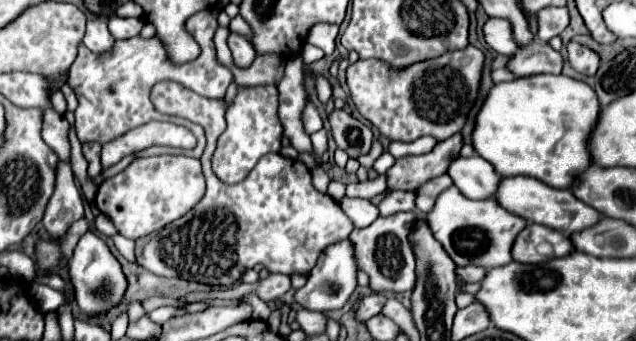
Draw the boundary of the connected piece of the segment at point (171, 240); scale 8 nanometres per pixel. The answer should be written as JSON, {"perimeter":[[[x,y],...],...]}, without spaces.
{"perimeter":[[[158,82],[152,90],[158,112],[188,118],[206,132],[206,148],[200,158],[206,176],[206,194],[178,222],[138,240],[136,258],[146,270],[166,276],[196,280],[208,286],[230,286],[240,282],[242,272],[256,264],[268,264],[272,273],[308,276],[318,256],[332,244],[346,240],[352,222],[336,200],[320,194],[312,186],[310,170],[304,162],[266,154],[240,184],[224,184],[210,168],[210,158],[218,136],[226,130],[226,106],[222,100],[208,100],[176,82]]]}

